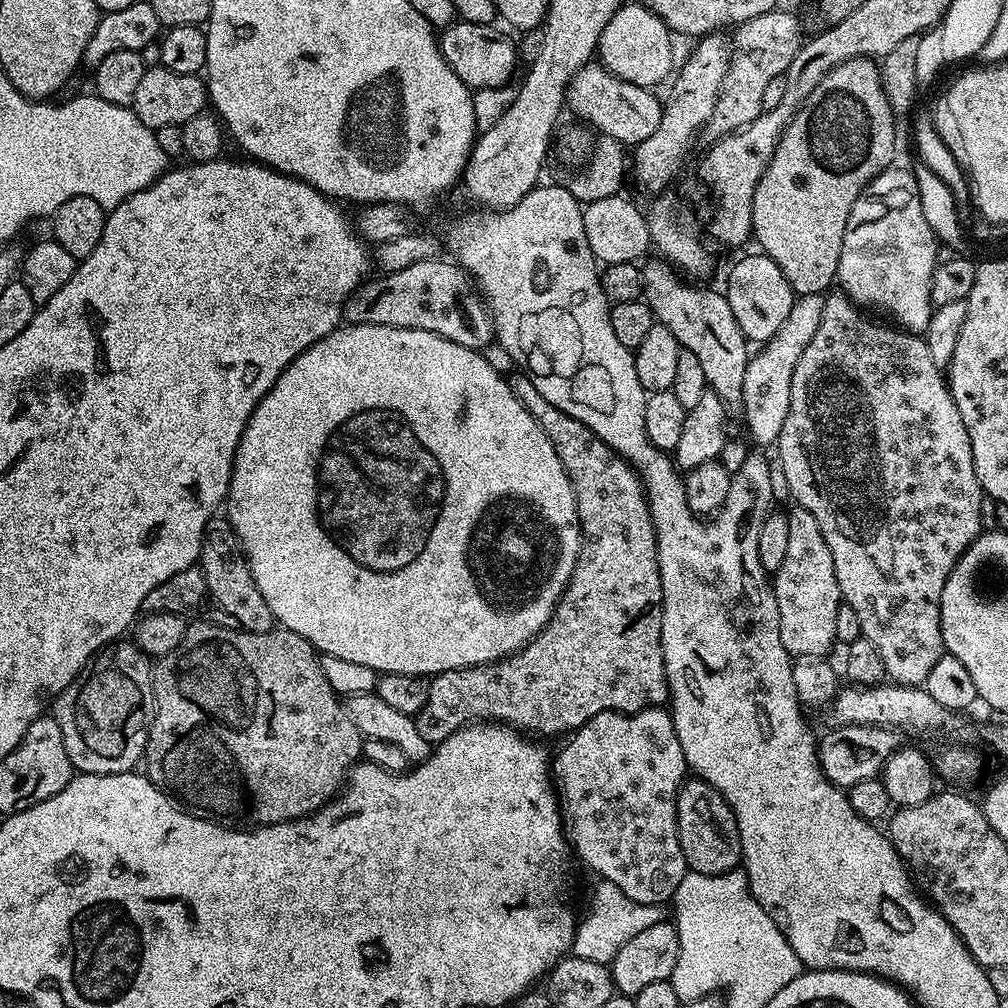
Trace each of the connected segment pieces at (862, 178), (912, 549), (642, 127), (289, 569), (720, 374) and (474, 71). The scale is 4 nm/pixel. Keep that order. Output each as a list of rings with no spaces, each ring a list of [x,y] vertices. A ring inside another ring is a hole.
[[[859,56],[853,60],[842,62],[838,66],[831,68],[820,81],[818,86],[808,95],[801,104],[800,109],[792,115],[791,122],[784,127],[784,133],[780,136],[778,146],[762,174],[754,190],[752,198],[752,236],[760,243],[759,251],[768,256],[779,268],[782,274],[786,274],[786,282],[790,282],[793,293],[796,296],[818,296],[827,293],[828,287],[833,287],[836,280],[836,267],[838,258],[842,254],[842,238],[846,230],[846,222],[850,218],[850,210],[854,202],[864,193],[864,188],[878,174],[882,174],[886,169],[893,167],[896,156],[896,120],[897,113],[893,112],[890,102],[886,98],[884,83],[880,77],[880,64],[875,59]]]
[[[829,295],[825,299],[822,322],[818,330],[814,330],[810,346],[802,350],[802,358],[798,358],[794,366],[794,378],[790,382],[790,410],[786,410],[786,422],[782,422],[782,434],[778,441],[778,462],[786,472],[791,499],[796,500],[799,507],[810,510],[810,514],[814,514],[818,521],[818,530],[822,530],[822,538],[826,538],[826,546],[830,546],[830,558],[834,558],[834,574],[838,578],[843,603],[848,604],[854,614],[858,614],[858,622],[862,625],[861,637],[874,642],[878,654],[882,654],[882,666],[887,679],[893,684],[923,686],[926,674],[930,674],[934,662],[945,655],[940,625],[942,586],[946,586],[946,578],[950,578],[958,558],[976,541],[982,531],[980,511],[985,495],[974,470],[970,434],[966,434],[962,414],[958,414],[958,406],[954,406],[945,373],[934,366],[930,350],[926,350],[923,335],[891,323],[879,324],[878,321],[871,320],[868,317],[871,315],[861,311],[847,296],[835,295]]]
[[[589,62],[576,71],[569,82],[566,108],[582,119],[579,121],[593,129],[596,127],[601,137],[614,139],[623,146],[635,146],[646,142],[654,130],[658,130],[662,100],[654,93],[652,88],[643,88],[618,78],[599,62]]]
[[[345,323],[343,326],[335,328],[326,338],[314,342],[302,354],[298,354],[298,358],[294,358],[294,362],[290,362],[290,366],[286,366],[286,370],[282,370],[278,382],[274,382],[274,386],[270,386],[270,390],[264,395],[262,402],[258,402],[254,414],[250,414],[246,430],[238,442],[238,450],[232,467],[232,477],[228,487],[226,519],[231,522],[236,537],[240,540],[240,551],[243,552],[244,558],[248,562],[248,569],[262,594],[262,598],[266,598],[266,606],[272,608],[272,617],[281,627],[288,628],[290,631],[298,630],[299,636],[301,636],[304,628],[308,628],[308,640],[311,641],[317,653],[324,656],[347,658],[349,662],[370,666],[377,674],[393,672],[394,674],[410,674],[425,678],[431,678],[446,670],[492,664],[495,660],[503,660],[504,657],[512,655],[520,648],[525,648],[548,625],[560,596],[568,588],[570,578],[574,574],[574,566],[580,557],[582,539],[574,490],[570,486],[570,478],[566,474],[550,438],[546,438],[546,434],[538,426],[538,422],[526,410],[526,406],[522,406],[522,402],[513,394],[507,379],[498,370],[494,370],[494,366],[485,358],[483,351],[458,346],[458,342],[450,342],[446,338],[426,330],[374,326],[373,324]],[[551,528],[556,528],[556,552],[536,552],[535,546],[528,544],[525,546],[520,560],[511,560],[508,557],[508,543],[512,541],[524,544],[527,540],[540,540]]]
[[[649,259],[642,268],[642,299],[650,306],[655,323],[666,326],[666,330],[670,330],[674,338],[678,338],[680,347],[692,351],[698,357],[698,362],[706,373],[709,389],[718,394],[718,398],[722,398],[724,407],[729,410],[739,409],[744,402],[742,382],[746,378],[746,366],[750,359],[750,341],[742,334],[742,326],[738,326],[734,310],[730,310],[727,295],[723,291],[711,292],[708,288],[695,288],[692,284],[683,284],[668,260],[655,259]]]
[[[457,19],[438,36],[442,58],[462,78],[469,89],[503,88],[516,72],[516,44],[508,36],[503,36],[492,24],[475,24]]]

